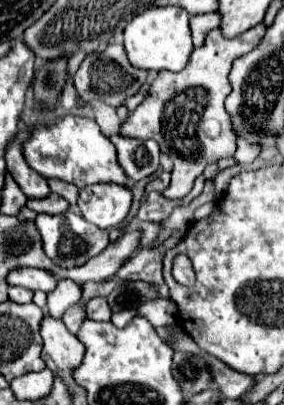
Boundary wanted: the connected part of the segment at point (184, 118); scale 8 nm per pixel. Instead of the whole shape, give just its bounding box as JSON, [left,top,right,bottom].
[121,24,265,200]

